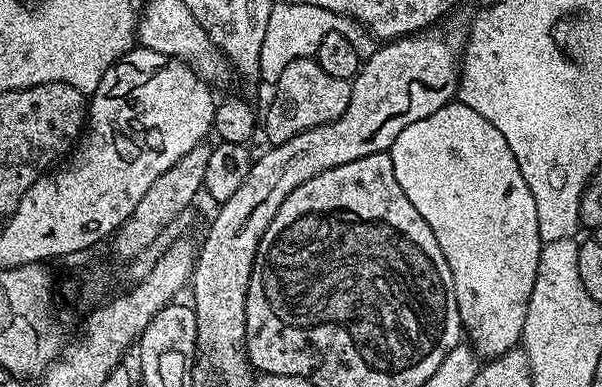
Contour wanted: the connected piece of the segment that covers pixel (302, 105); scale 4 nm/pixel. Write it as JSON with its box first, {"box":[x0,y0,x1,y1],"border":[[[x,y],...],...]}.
{"box":[262,58,352,147],"border":[[[315,58],[295,59],[282,69],[282,77],[274,85],[276,96],[268,107],[268,112],[262,115],[262,135],[269,140],[271,146],[277,147],[290,137],[298,137],[306,129],[314,129],[323,123],[332,123],[350,105],[352,84],[342,77],[330,77],[322,65],[318,65]]]}

